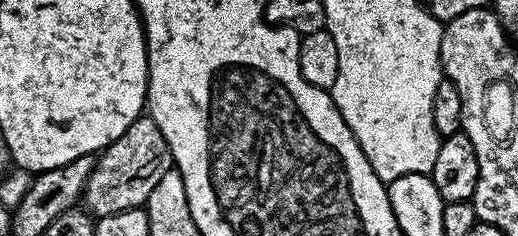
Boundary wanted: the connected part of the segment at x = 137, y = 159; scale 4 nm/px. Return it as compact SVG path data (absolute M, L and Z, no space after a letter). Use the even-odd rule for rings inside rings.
M141 115L134 123L130 123L119 139L107 145L96 157L96 166L82 196L83 208L97 218L147 206L154 183L159 183L170 168L173 168L170 147L166 139L162 139L158 123L154 123L152 117Z

